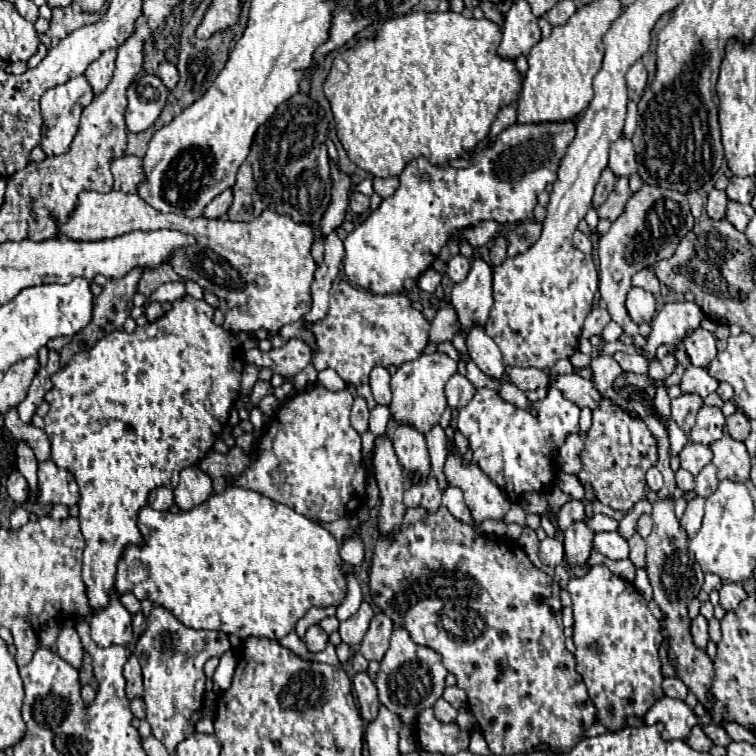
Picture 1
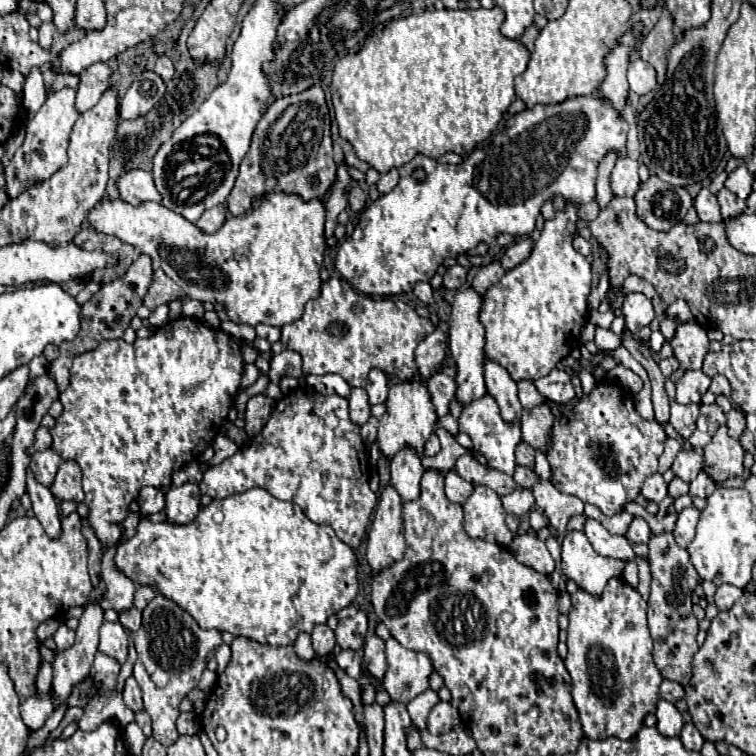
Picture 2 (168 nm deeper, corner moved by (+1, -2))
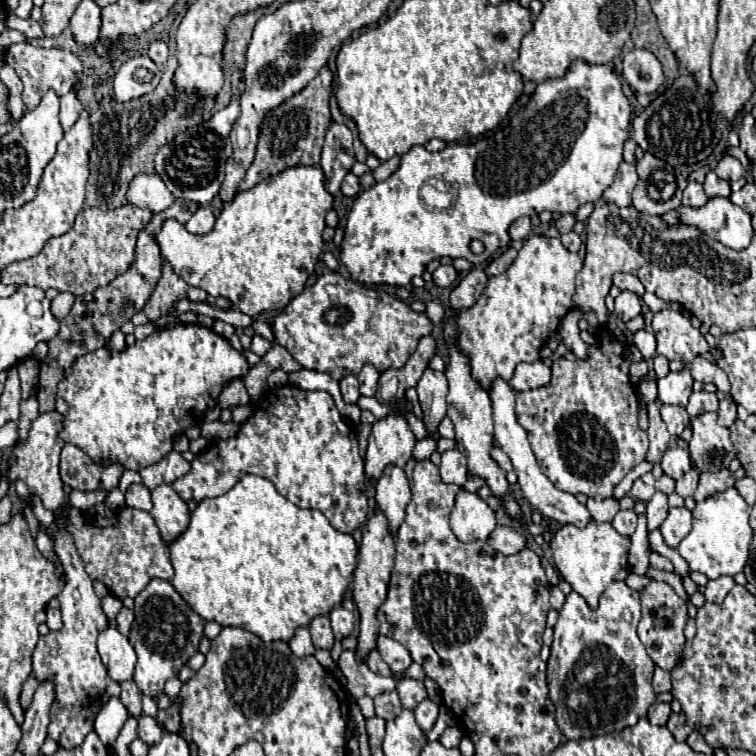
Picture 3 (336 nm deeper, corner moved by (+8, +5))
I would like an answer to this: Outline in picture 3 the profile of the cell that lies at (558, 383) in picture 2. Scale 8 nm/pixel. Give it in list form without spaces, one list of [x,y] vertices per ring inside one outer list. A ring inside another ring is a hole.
[[[536,360],[536,362],[530,362],[530,364],[520,362],[516,366],[512,378],[508,380],[508,384],[514,392],[540,388],[542,384],[548,384],[548,382],[550,382],[550,368],[542,360]]]

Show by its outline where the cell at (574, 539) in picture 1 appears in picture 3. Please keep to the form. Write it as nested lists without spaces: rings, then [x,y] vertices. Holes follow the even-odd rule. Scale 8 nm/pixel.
[[[590,520],[584,528],[576,528],[574,524],[564,524],[552,536],[550,550],[554,566],[560,572],[560,576],[588,602],[590,608],[598,606],[598,598],[608,588],[608,584],[624,580],[628,576],[630,538],[618,534],[608,522],[598,524],[596,520]]]

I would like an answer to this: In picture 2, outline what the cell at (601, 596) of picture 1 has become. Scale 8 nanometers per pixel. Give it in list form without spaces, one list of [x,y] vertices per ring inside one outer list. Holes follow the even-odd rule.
[[[609,579],[603,593],[599,597],[587,593],[585,589],[577,589],[575,593],[569,595],[571,597],[571,613],[569,613],[569,629],[567,629],[567,647],[569,647],[569,653],[565,657],[565,667],[571,675],[571,681],[573,681],[573,701],[575,701],[575,707],[579,711],[579,719],[581,719],[581,725],[583,725],[583,731],[589,739],[607,739],[607,737],[617,737],[617,739],[631,739],[643,725],[643,717],[647,713],[655,713],[655,705],[659,701],[659,685],[663,681],[661,677],[661,671],[657,669],[655,661],[653,661],[653,639],[649,635],[649,627],[647,627],[647,603],[641,599],[641,595],[637,593],[637,589],[629,587],[623,579]]]

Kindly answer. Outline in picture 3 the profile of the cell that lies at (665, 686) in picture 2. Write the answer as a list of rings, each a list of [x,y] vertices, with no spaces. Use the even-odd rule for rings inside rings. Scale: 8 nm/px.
[[[656,666],[656,670],[654,670],[654,692],[658,694],[658,692],[670,692],[670,672],[666,672],[666,670],[662,670],[662,668],[658,668]]]

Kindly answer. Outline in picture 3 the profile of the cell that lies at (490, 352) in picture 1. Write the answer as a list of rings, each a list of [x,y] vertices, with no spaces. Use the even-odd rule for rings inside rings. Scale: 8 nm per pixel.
[[[498,378],[494,380],[492,384],[492,390],[490,390],[490,400],[492,400],[492,408],[494,408],[494,438],[498,440],[500,448],[510,456],[512,464],[514,464],[514,472],[518,476],[518,486],[522,488],[526,500],[538,510],[544,514],[544,518],[552,520],[552,522],[558,522],[558,524],[574,524],[578,528],[584,528],[590,520],[590,512],[586,506],[582,506],[572,494],[568,492],[562,492],[558,490],[550,480],[548,476],[540,470],[534,454],[532,454],[532,448],[530,448],[530,442],[526,438],[526,430],[518,424],[518,418],[516,418],[516,412],[514,412],[514,390],[508,386],[506,380]]]

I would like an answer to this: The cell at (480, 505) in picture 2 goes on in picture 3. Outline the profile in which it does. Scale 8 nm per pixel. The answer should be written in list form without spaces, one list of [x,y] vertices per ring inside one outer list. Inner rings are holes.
[[[460,490],[450,514],[450,528],[460,542],[486,540],[496,528],[494,510],[478,494]]]

